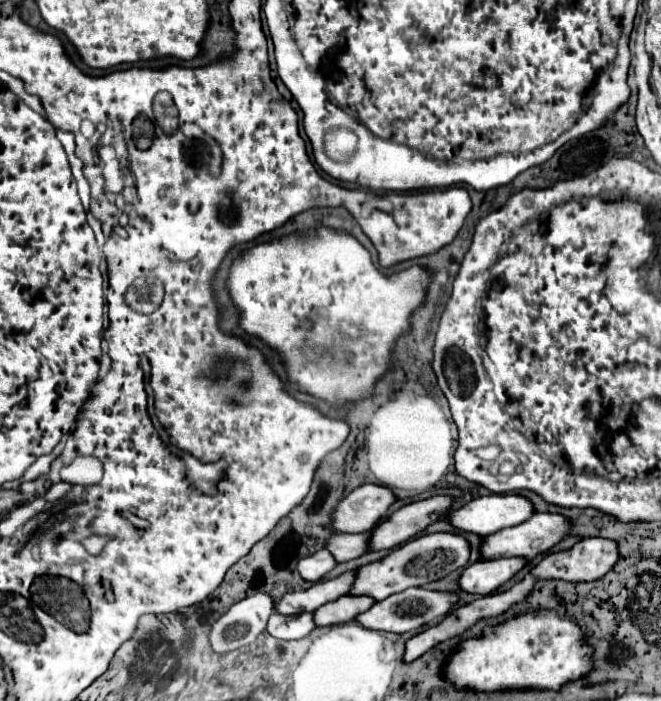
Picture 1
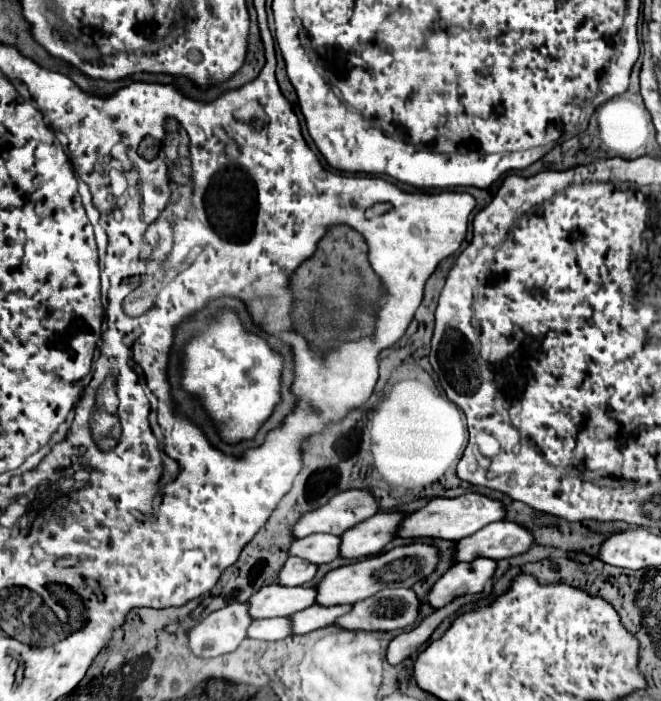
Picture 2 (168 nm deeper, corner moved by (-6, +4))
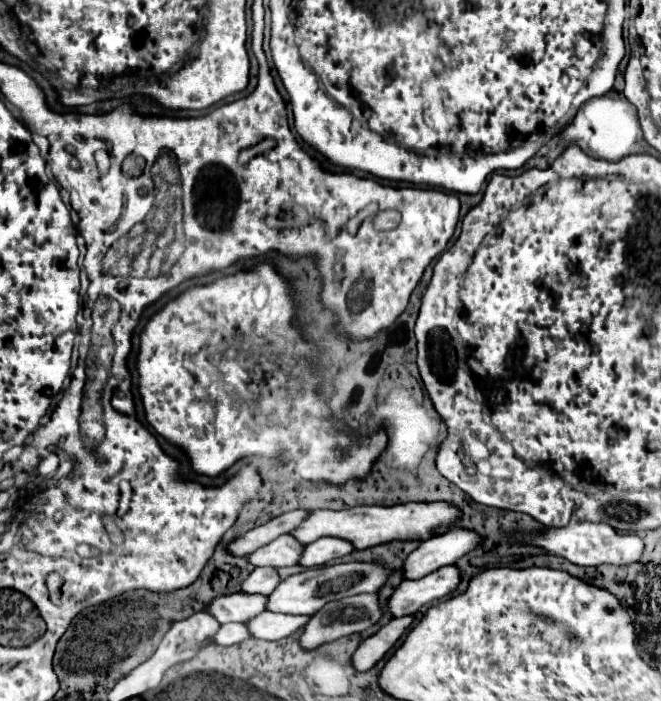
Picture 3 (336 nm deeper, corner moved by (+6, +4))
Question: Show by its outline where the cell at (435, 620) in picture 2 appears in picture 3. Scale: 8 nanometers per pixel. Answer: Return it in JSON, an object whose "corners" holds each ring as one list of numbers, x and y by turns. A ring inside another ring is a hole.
{"corners":[[400,617,392,619,388,625,384,625,376,635,368,637,354,653,354,667,358,671,368,671,372,669,394,645,396,641,404,635,404,631,412,625,414,617]]}

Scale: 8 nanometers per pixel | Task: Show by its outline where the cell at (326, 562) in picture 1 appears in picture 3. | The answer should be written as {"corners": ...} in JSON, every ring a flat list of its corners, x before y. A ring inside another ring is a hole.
{"corners":[[256,567,250,577,242,583,242,591,246,593,262,593,262,595,270,595,278,583,280,583,280,575,276,567]]}

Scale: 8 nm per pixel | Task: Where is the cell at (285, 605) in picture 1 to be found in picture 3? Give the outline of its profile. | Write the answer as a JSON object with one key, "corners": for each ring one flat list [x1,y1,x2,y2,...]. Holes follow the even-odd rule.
{"corners":[[240,591,214,599,214,603,210,603,206,611,212,613,220,623,230,623,230,621,246,623,256,615,260,615,262,611,266,611,266,605,268,605,268,595,258,595,258,593,248,595]]}

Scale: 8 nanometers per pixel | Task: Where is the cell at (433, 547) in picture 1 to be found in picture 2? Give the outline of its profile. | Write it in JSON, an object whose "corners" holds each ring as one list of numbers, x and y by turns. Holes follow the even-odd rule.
{"corners":[[412,543,404,547,394,547,386,553,376,557,368,557,364,561,344,565,338,569,328,571,316,583,316,603,330,607,330,605,354,605,356,601,368,599,386,587,412,587,422,577,428,577,438,563,438,549,426,543]]}

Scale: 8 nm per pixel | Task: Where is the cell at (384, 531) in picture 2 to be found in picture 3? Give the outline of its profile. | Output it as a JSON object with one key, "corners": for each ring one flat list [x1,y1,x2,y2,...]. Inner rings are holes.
{"corners":[[322,537,322,539,316,539,314,543,310,543,304,549,300,565,304,565,304,567,320,567,320,565,326,565,328,561,350,555,352,551,354,551,354,545,350,541,346,541,346,539]]}

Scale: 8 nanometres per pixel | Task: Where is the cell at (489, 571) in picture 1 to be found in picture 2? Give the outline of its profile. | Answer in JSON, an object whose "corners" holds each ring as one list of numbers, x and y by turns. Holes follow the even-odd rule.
{"corners":[[476,559,472,563,452,565,428,591,426,601,430,607,440,609,462,595,474,595,484,589,496,571,496,561]]}

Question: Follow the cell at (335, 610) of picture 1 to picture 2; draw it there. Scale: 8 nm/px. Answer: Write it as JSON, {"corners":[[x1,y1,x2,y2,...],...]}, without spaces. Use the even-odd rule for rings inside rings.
{"corners":[[312,605,304,611,298,611,296,615,290,615,292,623,292,635,304,635,314,629,322,629,332,625,340,615,350,611,350,605,334,605,334,607,322,607,322,605]]}

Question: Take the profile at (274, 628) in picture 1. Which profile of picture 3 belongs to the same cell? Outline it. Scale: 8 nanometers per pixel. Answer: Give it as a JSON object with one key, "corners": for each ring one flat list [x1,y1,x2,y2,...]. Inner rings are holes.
{"corners":[[226,623,226,625,220,627,214,643,234,645,234,643,242,643,246,639,252,639,252,633,248,631,248,625,244,625,244,623]]}

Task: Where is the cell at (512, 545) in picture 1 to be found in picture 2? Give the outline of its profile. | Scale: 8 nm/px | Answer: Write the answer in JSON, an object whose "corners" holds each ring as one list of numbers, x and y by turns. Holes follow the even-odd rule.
{"corners":[[496,521,474,535,468,535,454,545,454,563,474,561,478,557,488,557,494,561,520,555,532,547,532,535,526,527,510,521]]}

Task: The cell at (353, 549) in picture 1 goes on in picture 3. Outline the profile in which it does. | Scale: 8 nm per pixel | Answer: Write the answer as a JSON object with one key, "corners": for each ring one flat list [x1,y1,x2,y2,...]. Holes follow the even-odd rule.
{"corners":[[282,535,280,539,274,539,272,543,250,553,250,563,256,567,292,567,300,561,304,547,306,545,292,535]]}

